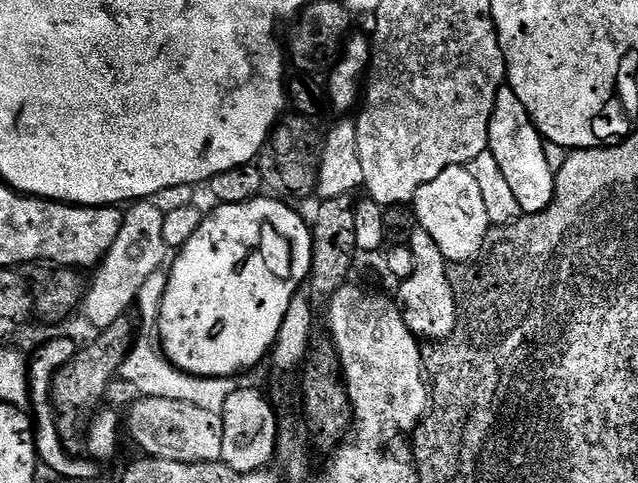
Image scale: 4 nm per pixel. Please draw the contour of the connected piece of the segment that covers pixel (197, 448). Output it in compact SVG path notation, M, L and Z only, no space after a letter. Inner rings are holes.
M144 396L137 399L127 416L131 436L148 457L182 464L214 464L222 458L223 417L213 410L201 410L187 401Z

